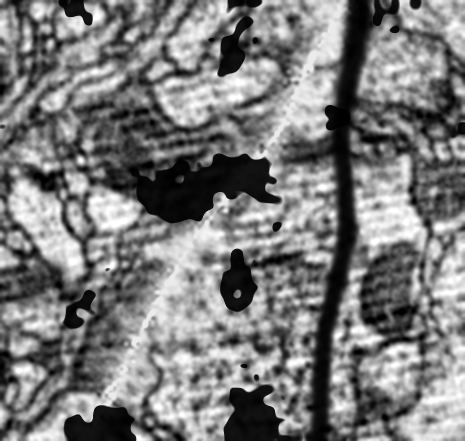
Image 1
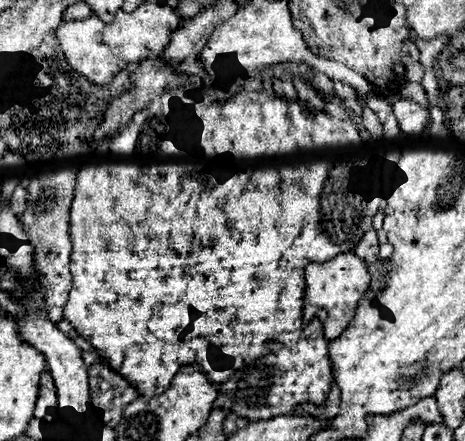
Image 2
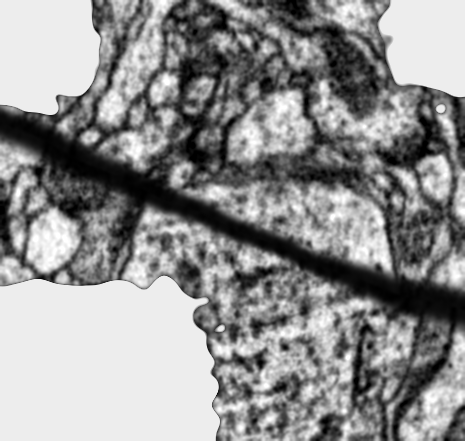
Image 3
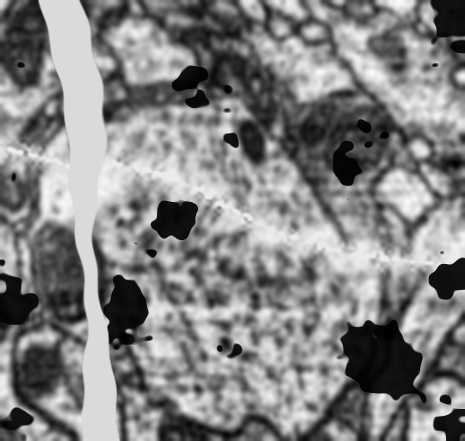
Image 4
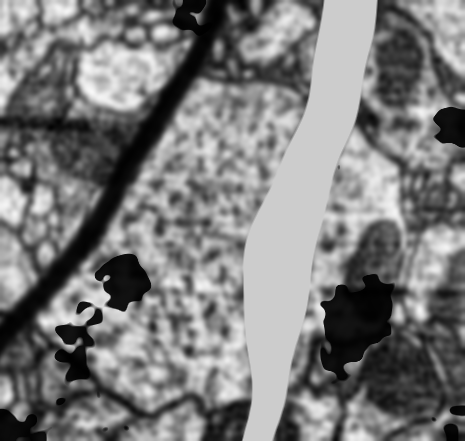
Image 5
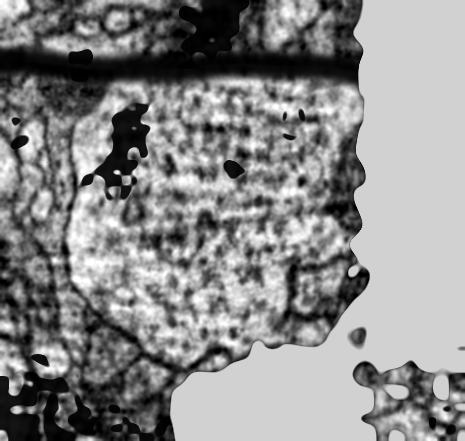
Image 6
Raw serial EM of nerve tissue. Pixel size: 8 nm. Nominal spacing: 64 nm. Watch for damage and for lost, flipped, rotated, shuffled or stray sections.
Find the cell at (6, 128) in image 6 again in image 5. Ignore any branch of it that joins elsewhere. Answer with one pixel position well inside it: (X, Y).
(21, 169)

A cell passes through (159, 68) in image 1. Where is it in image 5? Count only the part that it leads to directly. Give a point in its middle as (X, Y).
(134, 35)

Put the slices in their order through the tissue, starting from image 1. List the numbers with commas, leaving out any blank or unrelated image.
1, 2, 3, 4, 5, 6

